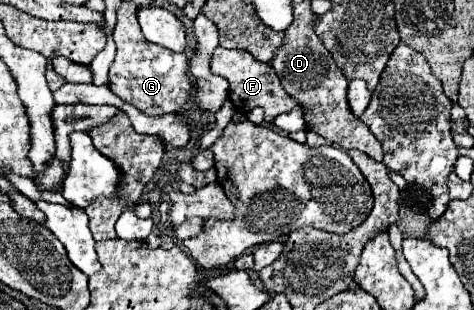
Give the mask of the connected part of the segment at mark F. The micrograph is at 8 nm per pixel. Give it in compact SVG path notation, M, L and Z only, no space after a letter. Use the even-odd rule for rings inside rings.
M218 45L212 55L212 73L224 77L230 83L228 95L240 113L248 113L252 107L264 107L264 121L272 123L280 113L294 109L292 97L282 89L278 75L268 67L268 63L254 59L242 49L224 49Z

